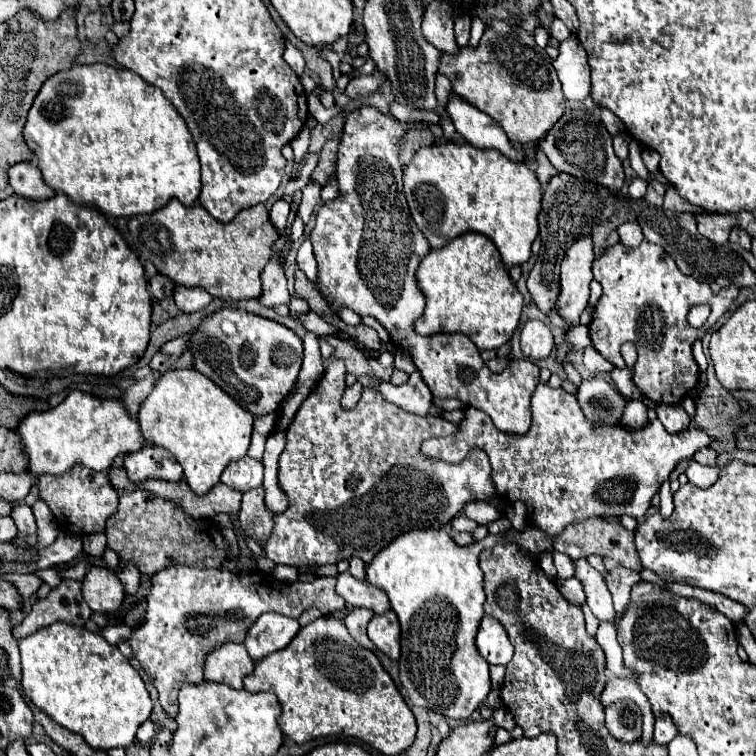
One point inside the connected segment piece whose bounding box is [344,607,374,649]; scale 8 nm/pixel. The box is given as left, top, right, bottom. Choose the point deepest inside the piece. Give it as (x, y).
(357, 621)

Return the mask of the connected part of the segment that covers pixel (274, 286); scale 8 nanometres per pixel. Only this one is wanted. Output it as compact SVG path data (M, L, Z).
M280 237L278 243L274 245L274 257L266 265L266 271L262 273L264 293L262 293L262 299L258 299L258 301L266 307L274 307L274 305L280 305L280 303L290 303L290 291L286 287L284 269L282 269L282 263L278 261L280 249L286 247L286 245L288 245L288 241L284 237Z

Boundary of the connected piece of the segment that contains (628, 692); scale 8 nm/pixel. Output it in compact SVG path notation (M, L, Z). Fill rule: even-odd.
M610 677L606 689L602 691L602 705L614 703L618 699L632 699L634 703L638 703L638 707L642 709L642 719L644 719L644 733L642 733L642 741L650 741L652 739L652 711L650 711L650 703L646 701L646 695L638 689L638 685L634 685L632 681L626 679L618 679L618 677Z

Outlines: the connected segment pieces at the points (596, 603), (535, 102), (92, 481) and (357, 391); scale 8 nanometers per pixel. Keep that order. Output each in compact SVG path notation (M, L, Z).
M576 559L574 561L574 569L576 569L574 575L584 583L586 601L588 601L588 607L592 609L592 613L600 621L614 623L616 611L612 607L612 597L610 597L610 591L606 589L604 577L594 567L590 567L586 563L586 559Z
M498 21L490 33L482 35L476 49L464 47L458 55L444 53L438 73L450 79L456 95L462 95L470 105L498 121L514 143L544 139L566 111L566 99L554 73L552 59L534 43L534 37L518 33L518 29L502 25L502 21Z
M80 463L66 471L64 475L42 475L38 481L40 497L48 503L58 523L58 529L64 533L74 533L78 537L102 533L106 529L106 517L112 517L118 509L118 491L110 483L106 473L98 473Z
M356 381L352 386L346 386L341 404L345 409L352 409L356 406L363 393L362 385Z

